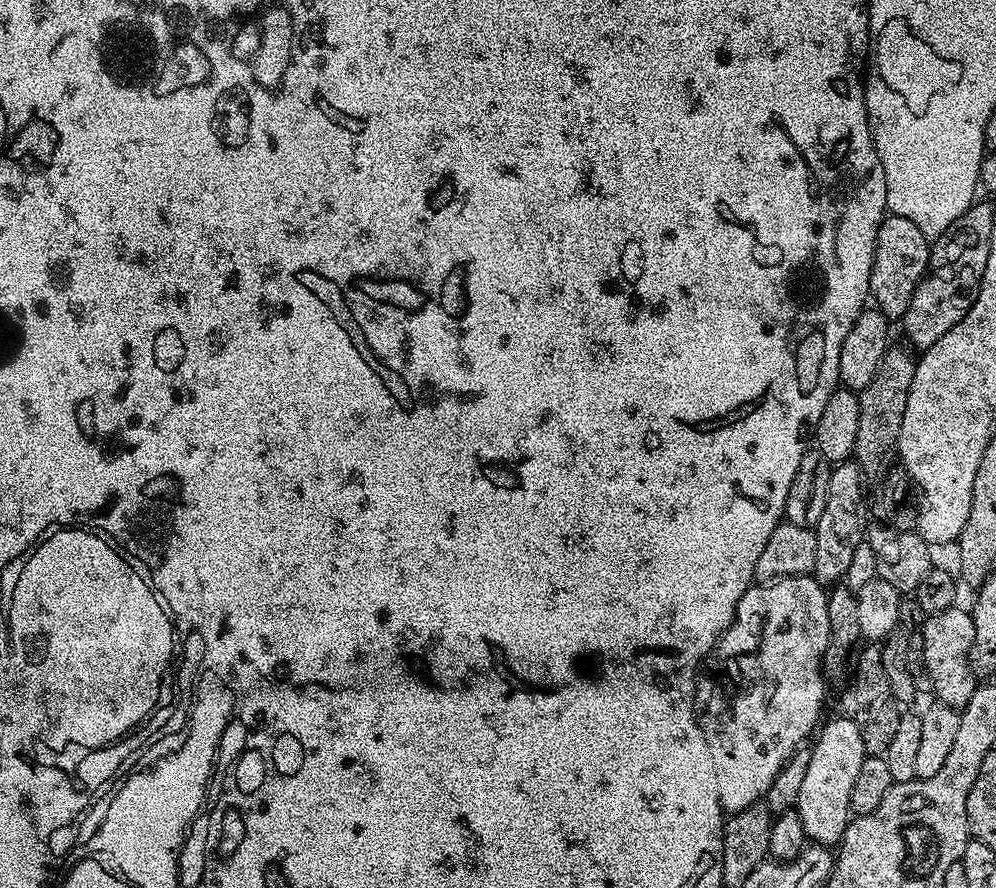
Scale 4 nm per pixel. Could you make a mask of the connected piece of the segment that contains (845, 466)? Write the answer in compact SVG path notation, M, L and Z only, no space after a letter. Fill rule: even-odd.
M840 462L833 467L830 474L830 490L826 490L826 507L822 509L822 518L818 518L815 526L818 546L811 575L819 584L836 586L841 583L850 570L850 561L854 558L854 550L865 543L866 529L870 524L870 504L864 500L864 484L860 465L855 462Z

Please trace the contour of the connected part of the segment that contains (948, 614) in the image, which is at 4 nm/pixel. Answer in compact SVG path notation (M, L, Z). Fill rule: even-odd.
M953 606L928 616L918 637L919 643L924 643L923 671L930 678L935 699L957 710L962 710L968 705L978 686L977 676L971 670L969 656L975 634L973 613L967 607L960 607Z

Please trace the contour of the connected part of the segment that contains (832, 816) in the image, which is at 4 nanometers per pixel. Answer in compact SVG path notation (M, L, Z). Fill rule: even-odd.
M844 716L830 721L828 725L825 723L819 729L815 737L816 744L811 745L810 766L806 769L802 790L798 790L798 802L794 810L800 815L805 837L813 844L839 845L852 810L850 789L865 758L861 725Z

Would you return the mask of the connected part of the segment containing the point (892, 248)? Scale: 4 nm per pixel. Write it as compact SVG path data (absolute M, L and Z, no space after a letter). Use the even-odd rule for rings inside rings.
M891 214L885 215L884 220L878 226L878 238L876 239L876 249L874 250L874 266L870 270L870 286L868 287L870 293L870 300L875 307L880 309L882 315L890 322L903 321L906 310L910 306L910 298L914 294L914 290L920 284L920 279L924 277L925 272L928 271L928 253L930 251L929 237L922 234L922 230L918 230L918 226L914 226L914 222L910 222L910 218L902 218L901 216L894 216Z

